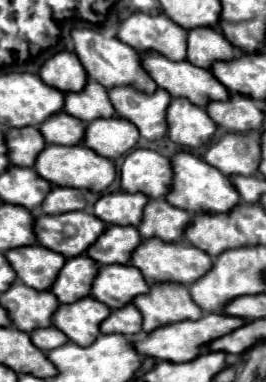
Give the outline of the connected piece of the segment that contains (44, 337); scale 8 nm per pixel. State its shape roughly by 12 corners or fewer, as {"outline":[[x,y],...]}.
{"outline":[[39,328],[31,340],[43,352],[69,342],[59,328]]}

